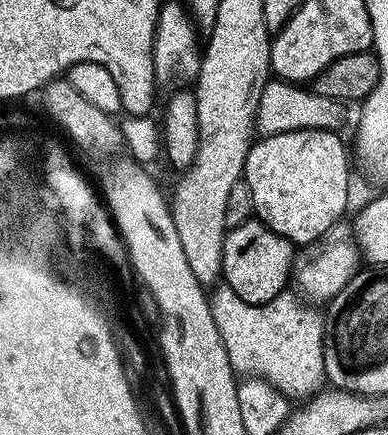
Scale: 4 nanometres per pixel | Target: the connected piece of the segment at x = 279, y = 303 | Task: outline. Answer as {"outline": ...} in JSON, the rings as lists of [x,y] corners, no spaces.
{"outline":[[[226,285],[216,286],[210,292],[209,298],[213,321],[217,321],[217,333],[221,333],[225,353],[229,353],[231,369],[236,376],[267,379],[280,393],[295,401],[316,394],[324,386],[323,325],[325,319],[320,312],[319,315],[315,312],[318,310],[314,306],[308,305],[295,293],[281,294],[273,301],[261,305],[249,305],[241,301],[241,297],[237,297],[237,293],[233,293],[233,289]]]}

